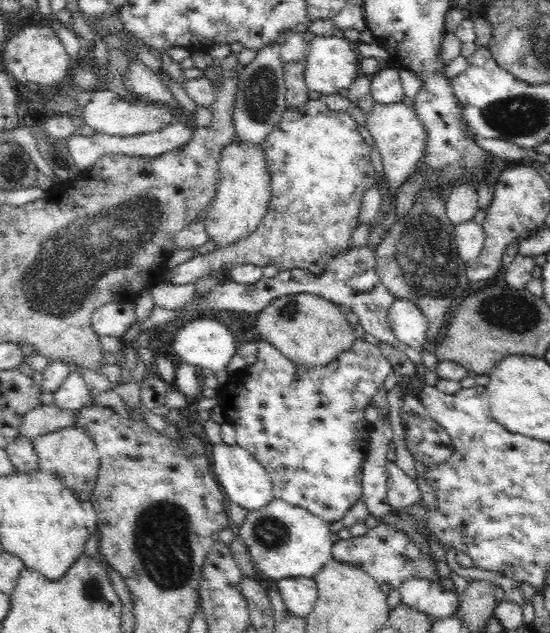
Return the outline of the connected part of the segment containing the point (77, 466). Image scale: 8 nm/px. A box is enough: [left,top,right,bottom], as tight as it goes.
[32,425,100,501]

